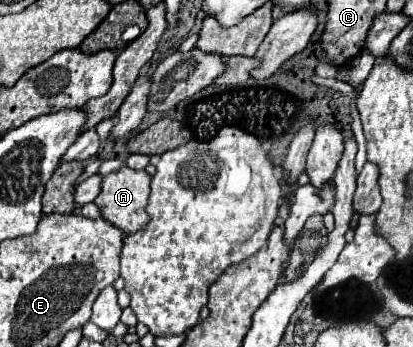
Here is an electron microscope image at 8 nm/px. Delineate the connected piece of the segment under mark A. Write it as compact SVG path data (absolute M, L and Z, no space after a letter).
M124 166L102 178L102 190L96 196L96 206L100 208L104 220L108 220L110 224L120 228L124 234L132 234L138 228L146 226L146 222L150 218L144 210L148 204L148 196L150 196L150 176L144 170L132 170L132 168Z

